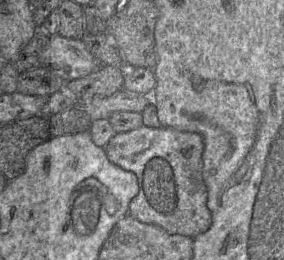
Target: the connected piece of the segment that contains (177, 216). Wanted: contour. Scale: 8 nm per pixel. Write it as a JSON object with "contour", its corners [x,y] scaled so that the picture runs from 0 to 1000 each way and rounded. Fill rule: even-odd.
{"contour":[[[496,485],[408,512],[363,569],[391,627],[468,662],[489,735],[454,785],[451,823],[493,854],[549,865],[599,900],[673,912],[718,896],[746,858],[715,688],[715,531],[697,512],[563,485]]]}

